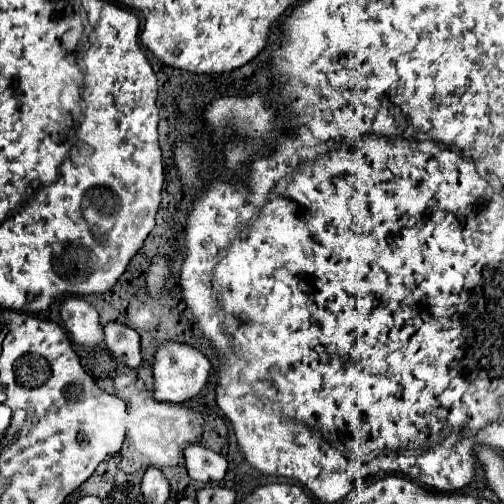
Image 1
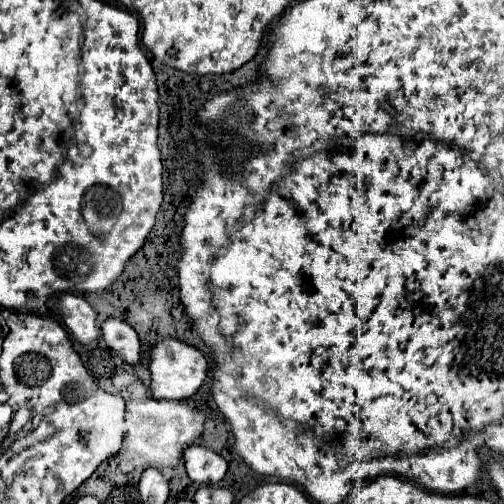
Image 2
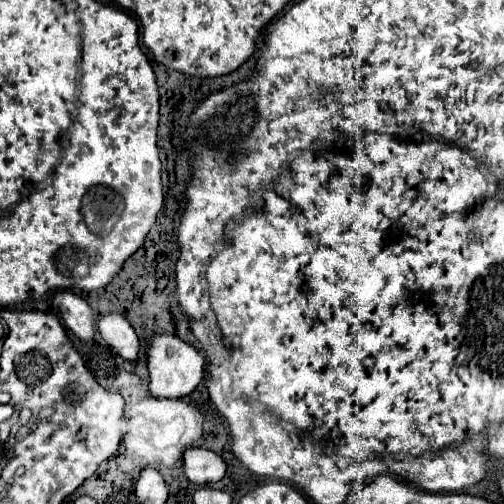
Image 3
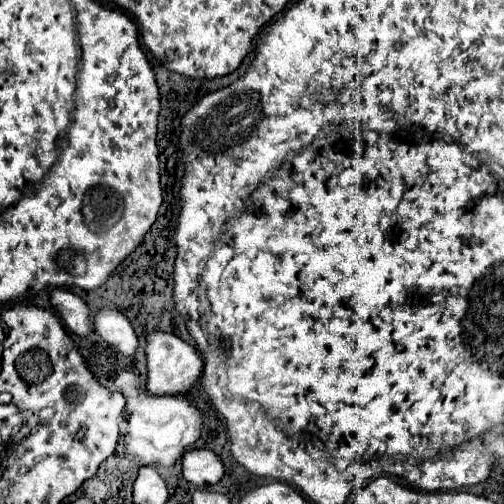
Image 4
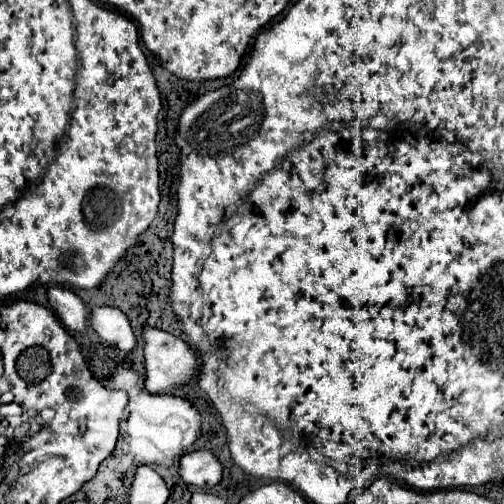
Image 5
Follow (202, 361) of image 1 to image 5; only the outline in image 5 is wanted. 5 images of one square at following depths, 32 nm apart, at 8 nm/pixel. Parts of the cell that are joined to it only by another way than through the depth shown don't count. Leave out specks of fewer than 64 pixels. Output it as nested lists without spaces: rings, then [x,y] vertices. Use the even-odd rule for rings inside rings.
[[[144,328],[142,338],[146,342],[144,346],[144,358],[146,358],[146,390],[152,394],[162,394],[162,392],[172,392],[176,388],[186,386],[194,376],[200,372],[200,358],[196,352],[180,338],[156,330],[156,328]]]

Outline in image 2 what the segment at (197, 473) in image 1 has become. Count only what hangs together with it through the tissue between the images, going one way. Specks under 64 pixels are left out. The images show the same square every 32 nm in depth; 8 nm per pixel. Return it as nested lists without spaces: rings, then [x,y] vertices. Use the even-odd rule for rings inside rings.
[[[188,446],[184,450],[184,460],[186,460],[186,472],[190,480],[196,484],[220,482],[228,468],[228,462],[220,454],[204,446]]]

